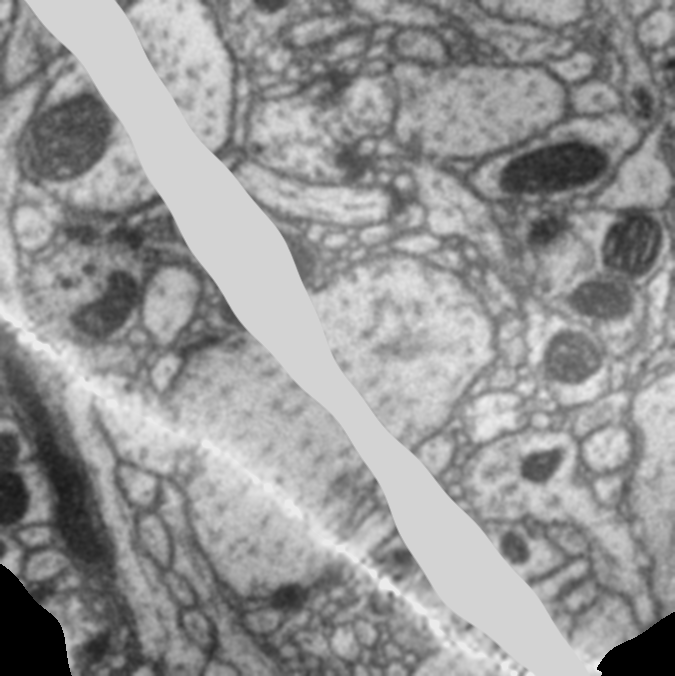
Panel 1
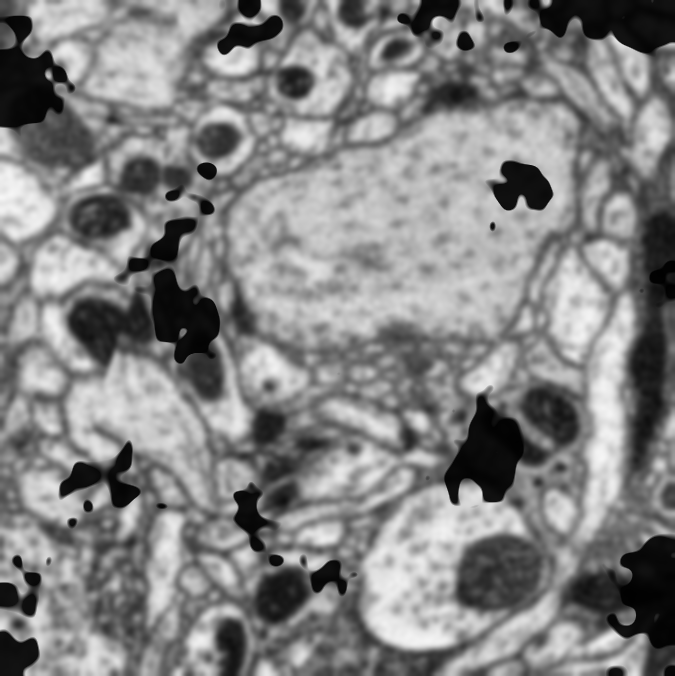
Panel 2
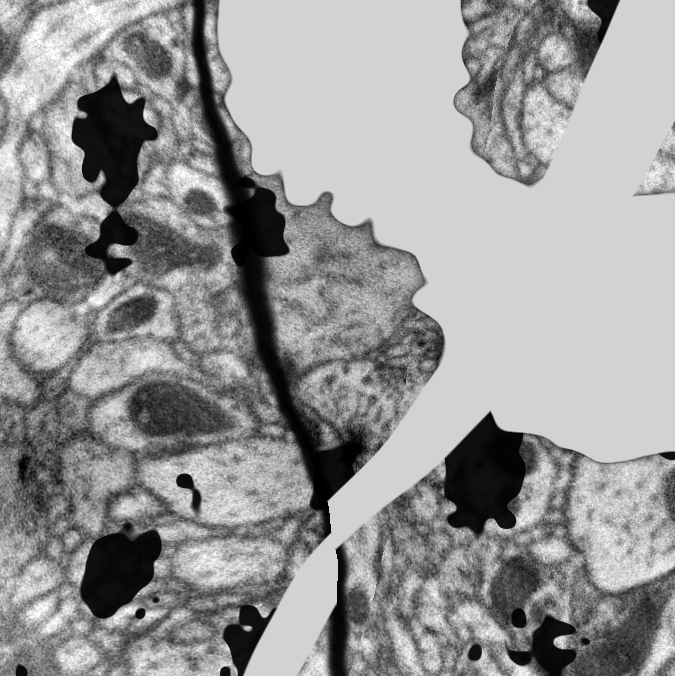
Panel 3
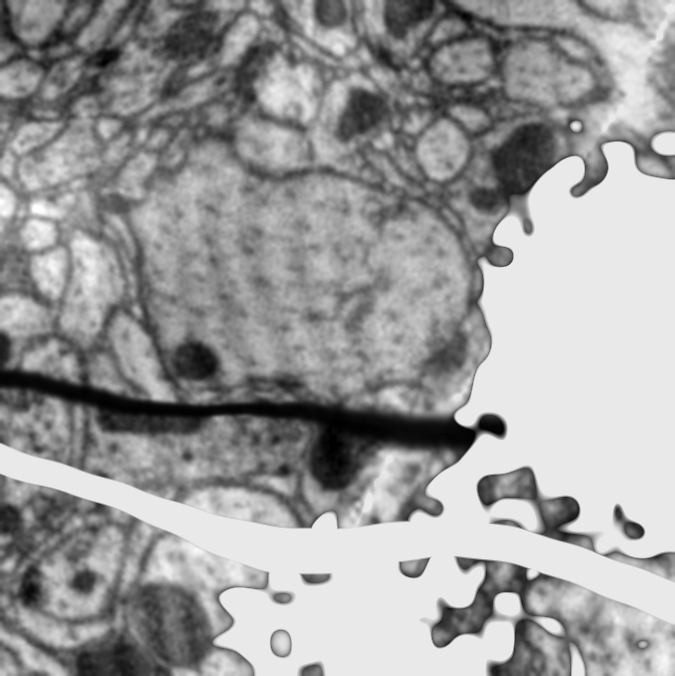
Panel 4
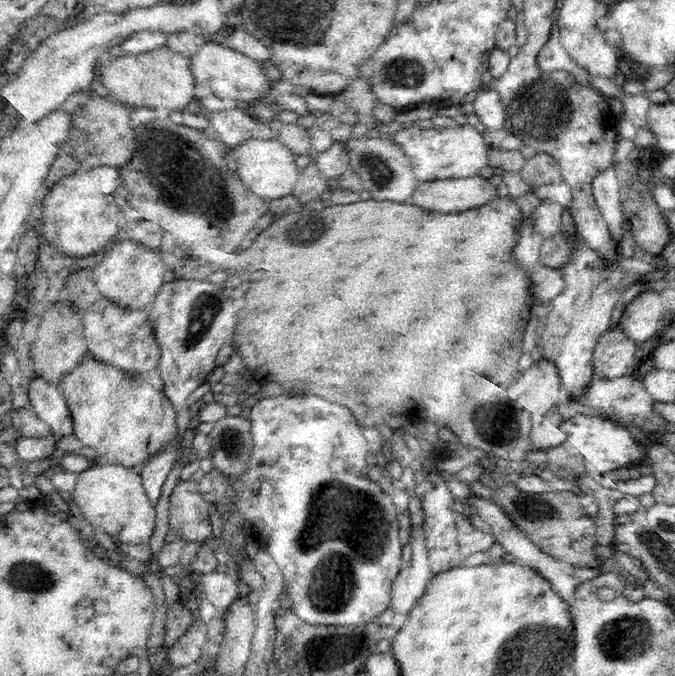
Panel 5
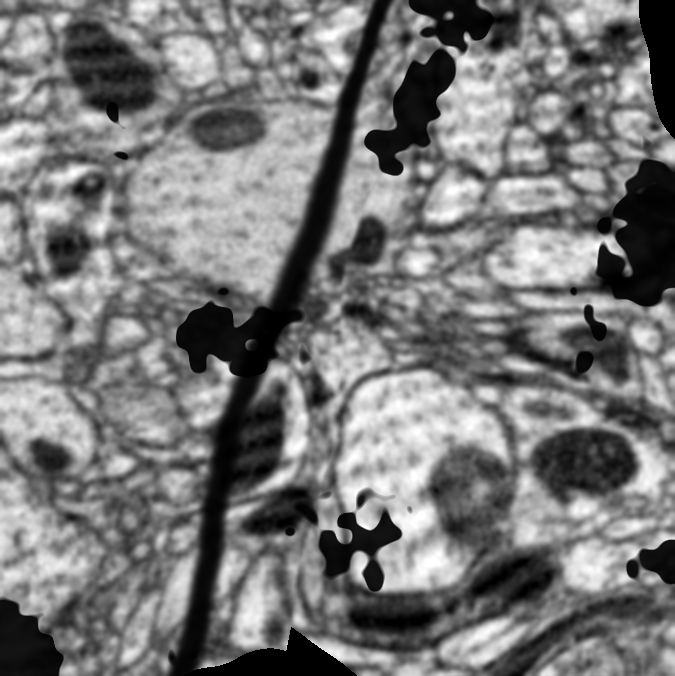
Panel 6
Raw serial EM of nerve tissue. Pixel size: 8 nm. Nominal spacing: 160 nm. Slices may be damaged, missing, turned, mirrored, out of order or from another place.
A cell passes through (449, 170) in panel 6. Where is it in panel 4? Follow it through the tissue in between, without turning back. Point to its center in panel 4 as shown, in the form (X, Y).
(132, 345)

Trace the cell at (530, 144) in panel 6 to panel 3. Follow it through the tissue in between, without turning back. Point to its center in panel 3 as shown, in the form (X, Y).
(567, 85)

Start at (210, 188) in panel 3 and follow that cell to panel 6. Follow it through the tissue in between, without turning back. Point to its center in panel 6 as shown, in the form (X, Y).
(191, 59)

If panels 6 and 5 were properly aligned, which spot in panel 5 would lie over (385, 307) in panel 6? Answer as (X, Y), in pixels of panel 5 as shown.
(505, 492)

